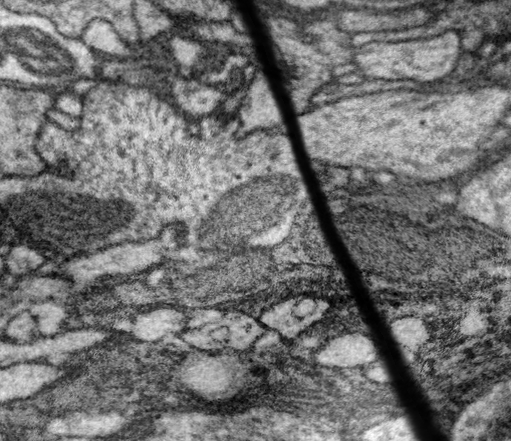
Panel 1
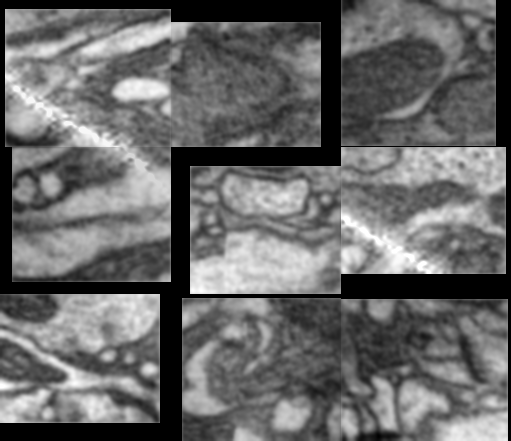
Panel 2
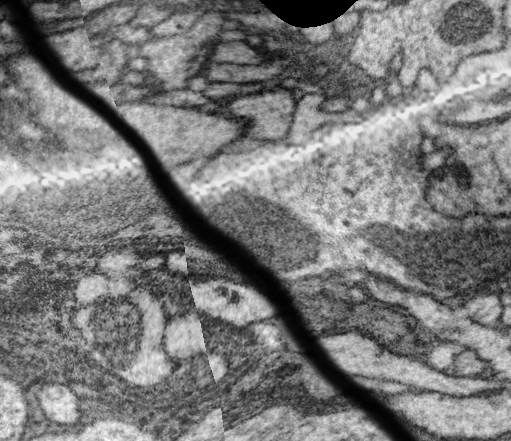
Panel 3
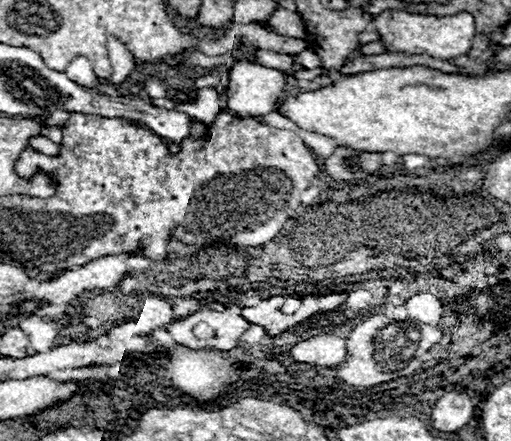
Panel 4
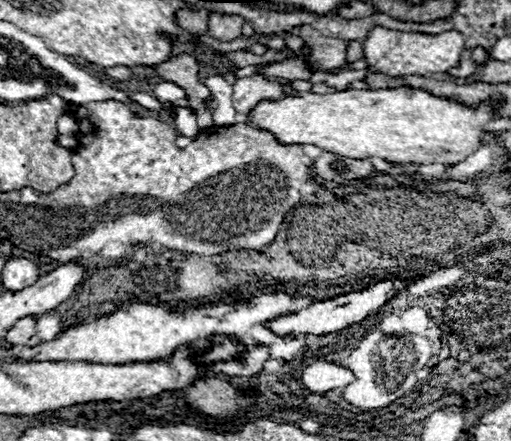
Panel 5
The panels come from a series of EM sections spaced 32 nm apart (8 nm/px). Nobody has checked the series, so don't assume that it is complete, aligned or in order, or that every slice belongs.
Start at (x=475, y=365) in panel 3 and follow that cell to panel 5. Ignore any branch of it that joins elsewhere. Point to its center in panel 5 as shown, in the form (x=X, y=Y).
(x=23, y=332)

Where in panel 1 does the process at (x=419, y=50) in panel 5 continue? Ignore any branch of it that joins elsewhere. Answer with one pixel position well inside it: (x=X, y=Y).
(x=434, y=59)

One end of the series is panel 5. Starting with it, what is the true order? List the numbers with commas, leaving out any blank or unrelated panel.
5, 2, 3, 4, 1

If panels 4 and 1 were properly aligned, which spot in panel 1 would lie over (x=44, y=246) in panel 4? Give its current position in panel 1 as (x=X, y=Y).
(x=64, y=228)

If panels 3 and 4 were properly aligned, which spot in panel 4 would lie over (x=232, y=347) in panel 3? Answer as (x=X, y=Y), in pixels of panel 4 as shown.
(x=288, y=339)

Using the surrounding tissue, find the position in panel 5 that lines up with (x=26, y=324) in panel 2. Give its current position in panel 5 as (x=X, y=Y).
(x=31, y=18)

